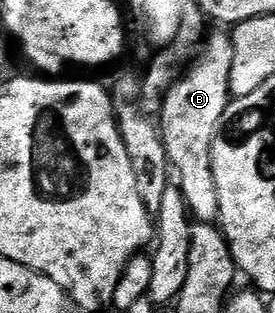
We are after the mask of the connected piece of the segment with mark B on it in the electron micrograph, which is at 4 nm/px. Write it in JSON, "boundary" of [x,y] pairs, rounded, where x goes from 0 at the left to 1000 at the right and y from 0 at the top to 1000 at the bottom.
{"boundary":[[[815,105],[771,118],[749,147],[662,249],[644,246],[600,291],[575,406],[611,521],[655,591],[669,642],[684,649],[687,681],[724,712],[785,716],[800,700],[800,658],[793,581],[778,581],[771,457],[804,431],[815,367],[844,319],[833,249],[847,141],[840,118]]]}

